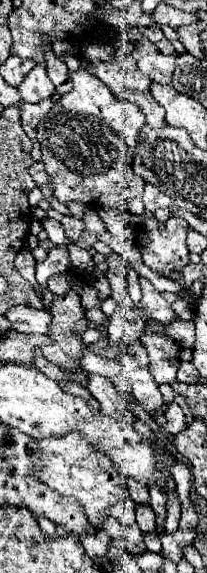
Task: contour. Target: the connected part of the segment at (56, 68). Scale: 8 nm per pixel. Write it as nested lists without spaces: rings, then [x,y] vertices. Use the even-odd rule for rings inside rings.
[[[45,46],[47,50],[43,52],[45,54],[45,68],[47,68],[47,74],[49,78],[53,80],[55,88],[57,88],[57,94],[67,94],[71,90],[71,82],[69,82],[69,70],[67,66],[63,64],[63,60],[59,60],[55,56],[55,52],[51,50],[51,46]]]

